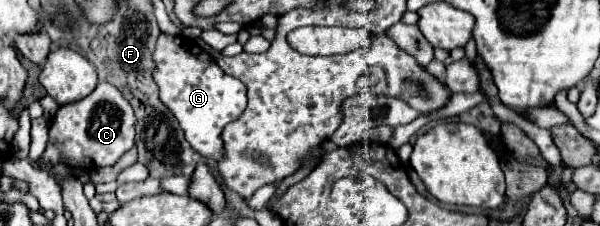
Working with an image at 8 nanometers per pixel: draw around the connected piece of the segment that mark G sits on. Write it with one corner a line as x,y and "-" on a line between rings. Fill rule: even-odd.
159,34
153,62
153,80
157,82
159,98
179,120
179,126
183,128
185,138
193,150
215,162
223,160
225,148
221,144
221,133
226,124
239,118
247,107
246,86
237,78
225,74
211,58
211,54
205,52
195,40
181,34

